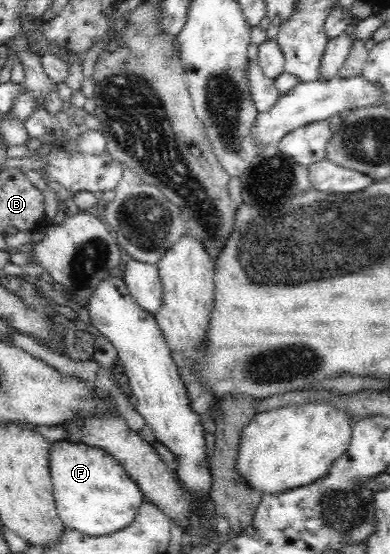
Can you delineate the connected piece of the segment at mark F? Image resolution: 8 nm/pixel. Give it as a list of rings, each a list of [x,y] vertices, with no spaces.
[[[68,440],[50,444],[48,467],[56,512],[67,529],[87,536],[104,535],[127,528],[135,521],[144,501],[142,490],[114,456],[102,448]]]

